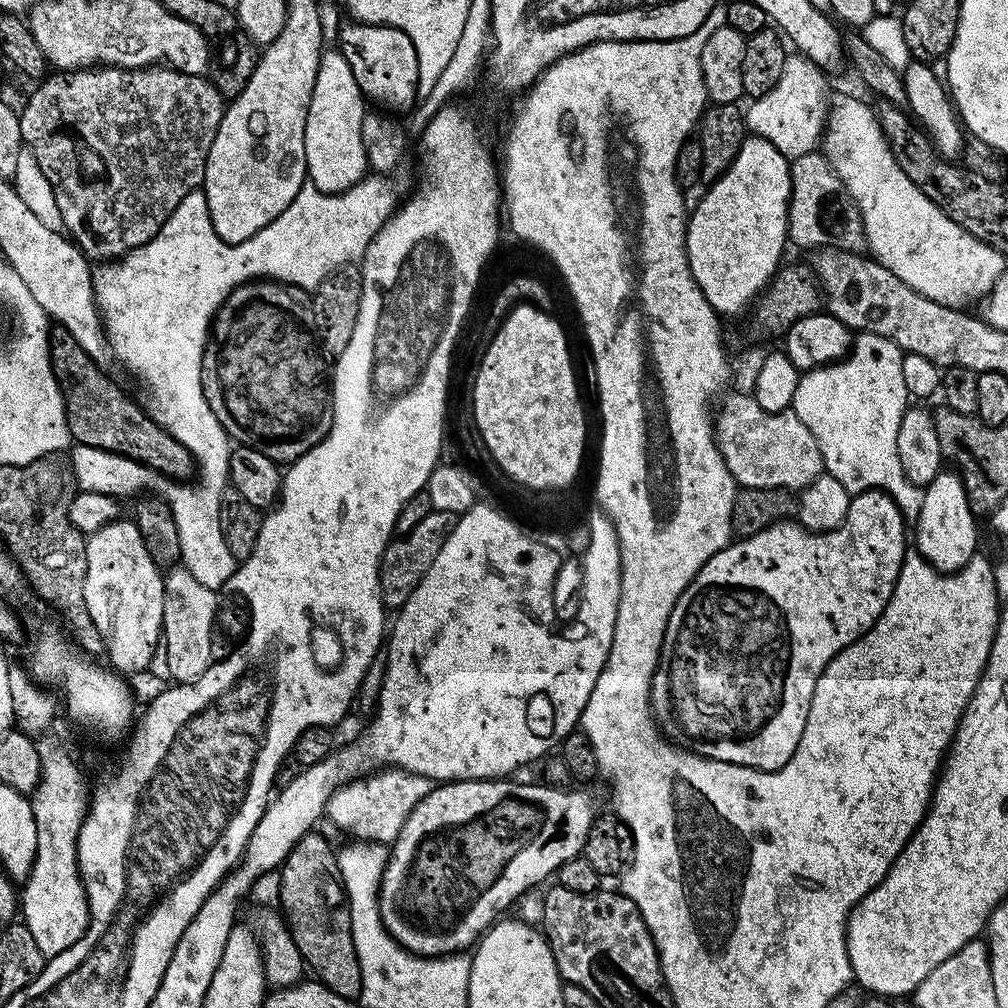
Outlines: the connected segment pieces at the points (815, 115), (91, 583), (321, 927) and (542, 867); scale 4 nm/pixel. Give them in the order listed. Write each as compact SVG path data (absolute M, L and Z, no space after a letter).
M799 54L785 55L782 74L766 94L755 97L746 108L746 128L751 135L766 138L783 156L795 158L817 151L830 111L830 99L824 93L825 73L820 67Z
M117 518L110 521L109 524L103 524L99 530L91 533L84 541L84 553L86 554L86 582L84 589L86 590L86 610L90 614L90 618L94 618L94 626L98 626L98 634L102 634L102 642L104 643L104 652L108 656L107 663L111 665L117 673L129 674L128 672L140 672L143 668L148 668L152 664L152 659L157 659L158 649L162 644L162 633L164 624L162 622L162 614L164 613L164 576L161 569L150 558L150 554L146 550L146 546L142 542L142 534L138 534L135 523L131 519Z
M307 832L290 850L278 871L280 873L279 911L294 938L294 946L302 954L307 971L319 983L342 998L355 1001L362 990L362 970L354 950L354 934L350 926L350 906L340 881L336 861L337 849L327 835Z
M501 778L498 780L454 780L451 782L441 783L439 786L433 787L430 794L426 794L426 798L422 798L422 802L418 802L418 806L414 806L414 810L406 818L406 822L402 826L402 830L398 834L398 838L392 841L390 845L390 855L388 858L388 865L386 870L382 874L382 882L380 883L380 917L382 922L386 926L386 930L397 940L398 943L403 946L408 952L413 952L416 956L450 956L454 952L464 952L465 950L471 949L473 945L479 941L480 937L496 923L498 917L504 912L508 907L515 905L519 901L520 897L524 895L525 892L531 892L540 884L548 875L559 873L560 867L570 858L581 855L584 850L584 843L586 842L586 834L590 834L590 826L592 821L596 819L598 815L598 809L592 805L592 800L584 792L571 792L568 786L553 786L547 782L535 782L536 784L515 784L515 779L512 778Z

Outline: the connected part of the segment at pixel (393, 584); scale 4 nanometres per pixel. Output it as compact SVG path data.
M433 510L414 526L414 530L397 535L388 541L384 553L380 559L380 601L384 603L385 609L398 610L414 594L418 582L434 566L434 558L438 558L438 550L446 542L446 538L452 532L452 527L458 519L455 512L438 512Z

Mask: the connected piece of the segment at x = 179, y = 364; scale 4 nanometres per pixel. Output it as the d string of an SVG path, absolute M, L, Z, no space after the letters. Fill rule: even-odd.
M372 174L353 188L337 193L323 192L311 182L306 182L300 187L300 193L294 198L294 202L290 202L290 206L286 206L286 210L282 210L282 214L278 214L274 222L270 222L262 230L258 230L258 234L246 238L246 242L241 244L228 244L218 238L208 213L204 193L197 190L186 194L182 202L178 202L170 218L166 218L162 230L154 238L150 238L150 242L125 252L115 262L100 262L92 269L92 289L96 295L96 307L100 309L104 335L108 338L111 355L115 359L117 356L144 383L144 388L148 391L148 415L178 442L182 442L186 450L190 450L198 476L200 472L200 484L172 481L129 456L76 444L71 452L73 451L72 472L78 484L77 489L88 493L106 494L119 500L125 499L124 496L136 496L148 491L167 500L174 514L174 522L178 526L182 567L190 570L190 574L194 574L194 578L198 578L202 586L223 589L238 567L236 556L230 554L222 538L220 525L220 496L230 484L230 437L218 422L218 418L214 418L214 410L210 410L206 394L202 390L202 354L204 347L208 345L216 312L223 306L224 299L242 284L267 278L289 285L293 289L315 290L337 270L363 261L370 242L398 204L391 186L384 180L387 179Z

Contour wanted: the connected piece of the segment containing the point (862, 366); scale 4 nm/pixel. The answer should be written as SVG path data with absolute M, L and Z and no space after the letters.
M861 332L853 339L851 349L843 360L834 364L823 364L821 368L805 371L803 375L801 375L800 381L798 382L798 390L794 390L791 411L796 412L798 418L802 418L802 422L806 422L806 430L810 430L810 434L814 434L814 438L818 442L818 450L822 450L824 472L827 473L827 475L838 478L838 482L842 482L842 486L846 486L846 490L850 494L870 492L873 490L884 492L896 503L898 510L904 515L905 521L915 522L918 518L919 510L922 508L924 488L919 484L910 482L910 478L906 478L906 474L902 472L902 462L898 462L898 430L896 426L899 416L910 407L910 395L906 388L906 381L903 378L904 355L905 353L901 352L900 347L894 342L890 342L886 338L882 338L873 332Z

